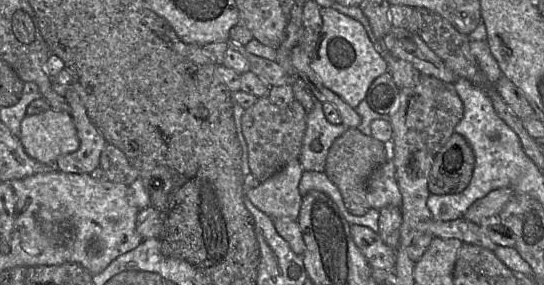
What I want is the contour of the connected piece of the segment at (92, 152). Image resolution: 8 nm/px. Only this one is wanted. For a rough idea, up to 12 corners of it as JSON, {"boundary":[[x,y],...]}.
{"boundary":[[78,93],[63,97],[80,145],[58,158],[62,172],[90,174],[107,141],[91,123]]}

